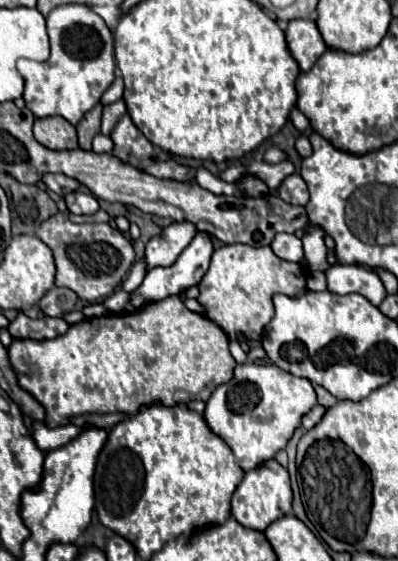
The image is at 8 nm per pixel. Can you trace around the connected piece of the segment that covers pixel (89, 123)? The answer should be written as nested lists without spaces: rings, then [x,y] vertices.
[[[97,103],[79,123],[77,123],[77,135],[79,135],[79,147],[83,151],[91,151],[91,141],[99,133],[101,125],[101,109],[103,105]]]

